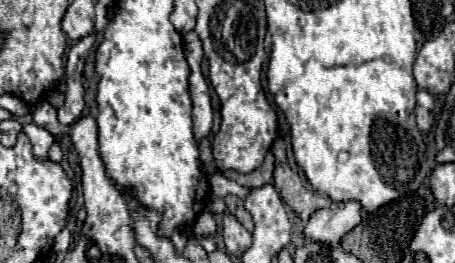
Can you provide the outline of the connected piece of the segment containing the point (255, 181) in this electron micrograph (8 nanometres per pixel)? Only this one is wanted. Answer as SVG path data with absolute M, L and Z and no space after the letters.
M268 153L262 167L258 167L256 171L252 173L246 173L246 175L240 175L240 173L234 173L234 171L228 171L224 173L228 179L234 179L236 183L240 185L246 185L246 187L262 187L266 183L272 181L272 171L274 171L274 155Z

